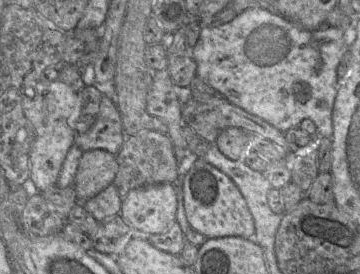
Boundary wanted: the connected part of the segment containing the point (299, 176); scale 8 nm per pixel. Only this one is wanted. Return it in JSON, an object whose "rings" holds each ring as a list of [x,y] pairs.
{"rings":[[[316,134],[312,136],[306,146],[297,151],[290,151],[284,159],[284,163],[291,175],[291,181],[303,192],[307,192],[319,173],[316,164],[318,147],[319,140],[318,134]]]}

